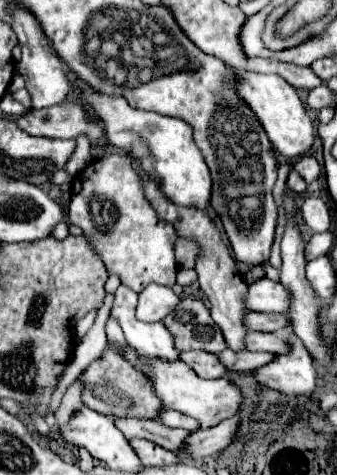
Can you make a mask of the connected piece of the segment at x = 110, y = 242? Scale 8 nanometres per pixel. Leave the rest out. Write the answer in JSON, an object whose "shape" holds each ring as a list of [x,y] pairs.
{"shape":[[[106,153],[74,177],[68,221],[84,231],[102,255],[108,273],[120,275],[122,283],[134,291],[140,293],[150,283],[170,287],[176,283],[176,229],[156,217],[156,211],[144,195],[140,175],[132,169],[132,159],[126,153]]]}

